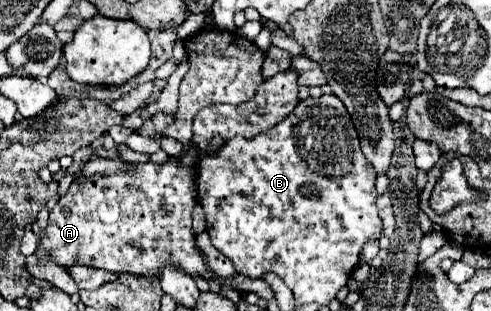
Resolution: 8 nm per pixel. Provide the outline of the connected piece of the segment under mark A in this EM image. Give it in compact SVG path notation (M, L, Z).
M174 158L166 164L136 164L136 170L130 174L116 176L94 176L94 178L78 178L72 182L68 192L58 200L54 210L50 212L46 236L38 246L40 262L44 252L50 252L52 260L64 268L72 264L72 260L86 262L94 268L104 268L112 272L132 272L132 274L158 274L158 266L166 260L172 260L190 276L204 276L206 280L212 272L204 266L202 258L196 252L196 240L192 234L192 208L196 204L196 172L192 168L182 168Z

